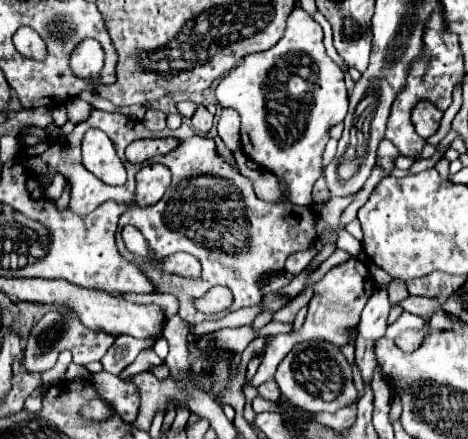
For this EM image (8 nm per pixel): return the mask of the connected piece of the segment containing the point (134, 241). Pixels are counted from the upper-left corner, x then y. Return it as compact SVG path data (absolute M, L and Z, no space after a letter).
M127 225L127 227L123 229L123 241L125 241L127 249L129 249L129 251L133 251L135 255L139 255L139 257L149 255L149 251L147 251L147 243L145 243L143 235L141 235L135 227Z

